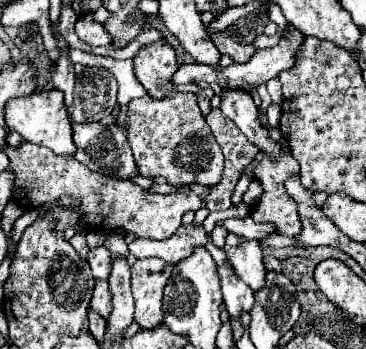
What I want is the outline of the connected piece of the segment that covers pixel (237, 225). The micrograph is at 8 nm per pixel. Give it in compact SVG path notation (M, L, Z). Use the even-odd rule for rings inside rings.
M248 216L246 220L238 220L238 218L220 220L216 226L222 226L222 228L226 228L228 232L232 232L232 234L236 234L236 236L242 236L242 238L248 238L248 240L252 240L252 238L260 240L260 238L264 238L264 236L268 236L270 232L276 230L272 224L258 224L258 222L254 222L250 216Z

